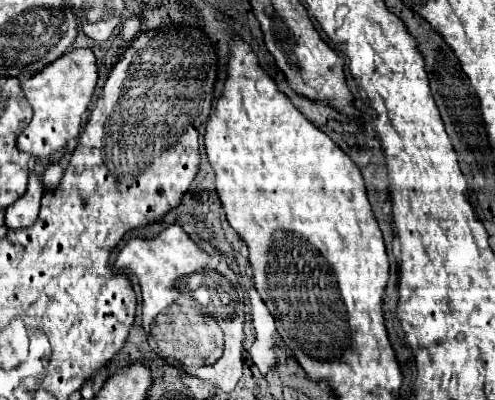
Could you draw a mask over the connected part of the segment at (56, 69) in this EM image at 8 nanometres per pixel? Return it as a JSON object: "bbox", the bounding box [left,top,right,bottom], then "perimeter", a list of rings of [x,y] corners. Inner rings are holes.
{"bbox":[17,49,97,159],"perimeter":[[[73,49],[55,59],[47,69],[25,79],[21,83],[27,101],[33,107],[33,119],[27,129],[17,137],[17,147],[39,159],[49,159],[53,153],[61,153],[69,139],[75,139],[81,131],[81,117],[93,97],[97,83],[95,55],[91,49]]]}

